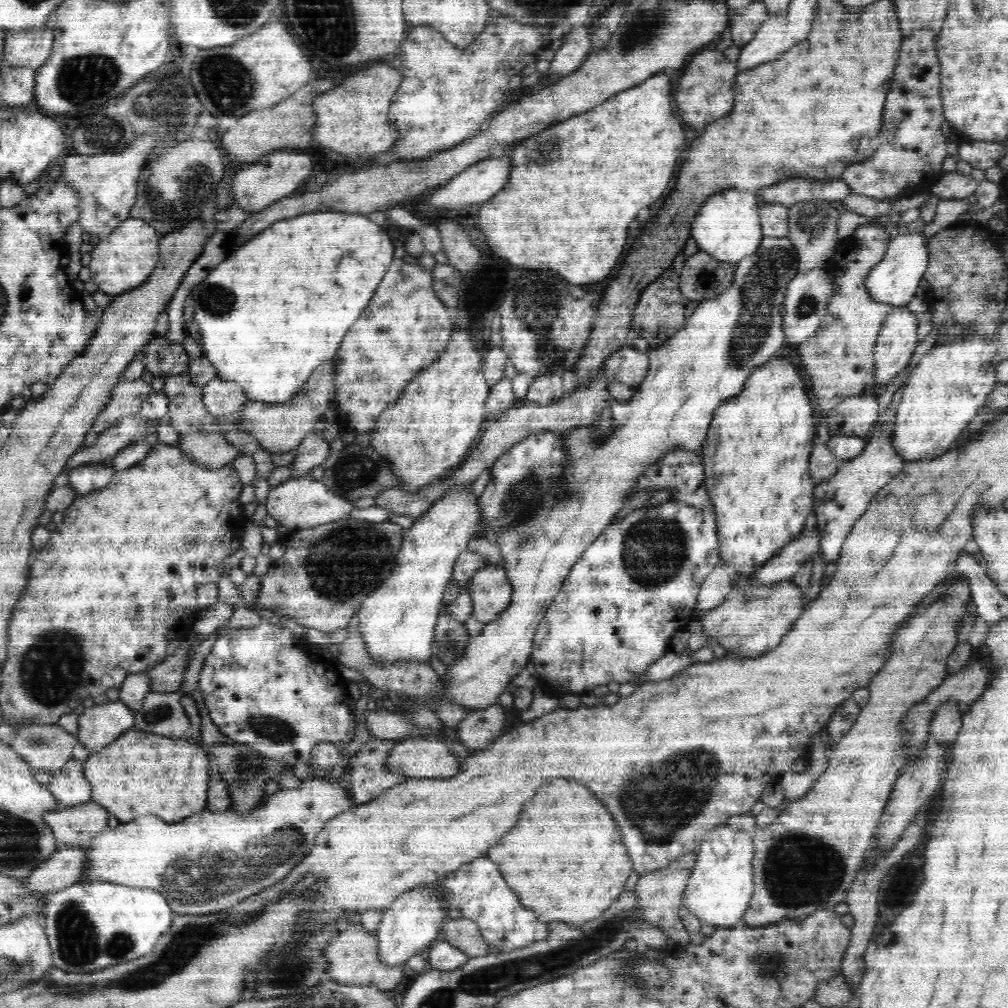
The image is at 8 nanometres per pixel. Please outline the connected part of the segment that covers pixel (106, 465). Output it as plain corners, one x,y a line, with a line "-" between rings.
105,460
100,463
88,463
76,467
65,478
65,484
73,488
78,497
108,486
114,476
114,465
109,460

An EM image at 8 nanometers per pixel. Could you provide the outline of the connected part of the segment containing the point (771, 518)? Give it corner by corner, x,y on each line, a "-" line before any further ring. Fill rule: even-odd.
772,360
772,362
768,362
768,366
760,365
752,372
752,376
748,378
742,394
738,394
736,398
732,398
732,402
726,402
724,406
720,405
713,414
707,437
703,445
699,448
698,453
703,462
705,487
713,504
712,510
715,513
717,521
717,538
719,540
721,558
724,559
728,568
735,574
738,574
738,576
748,578
748,576
758,572
783,546
786,546
788,542
792,542
796,536
800,536
800,532
804,528
804,522
808,522
806,518
810,514
813,516
812,490
814,490
814,484
812,484
810,474
808,474
808,460
810,460
810,452
812,452
812,446
814,446
814,442
810,442
810,440
814,440
814,436
816,436
816,424
818,420
814,419
814,410
812,409
812,404
810,404
812,401
812,398
809,398
808,392
806,391
799,367
788,360

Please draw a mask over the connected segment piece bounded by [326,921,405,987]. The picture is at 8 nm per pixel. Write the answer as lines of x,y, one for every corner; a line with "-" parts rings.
358,921
354,922
352,926
348,926
348,930
344,930
344,934
340,934
340,938
336,938
336,942
332,942
332,950
328,950
328,954
332,954
332,966
330,966
332,970
328,970
326,976
330,976
328,979
334,979
336,982
393,987
401,981
404,975
402,972
404,972
405,964
388,965
382,961
378,931
370,933

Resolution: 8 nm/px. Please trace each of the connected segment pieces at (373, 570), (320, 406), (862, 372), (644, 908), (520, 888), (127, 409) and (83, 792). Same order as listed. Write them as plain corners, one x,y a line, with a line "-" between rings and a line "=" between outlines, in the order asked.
350,518
294,530
283,544
283,556
273,561
261,580
260,606
322,632
348,627
364,599
396,566
403,532
397,523
365,523
=
326,362
288,402
272,404
248,401
243,406
241,421
236,424
242,431
256,438
260,447
270,454
286,455
289,450
296,449
308,433
314,432
314,424
322,419
328,408
334,406
335,390
336,384
332,382
332,362
=
859,226
856,232
846,240
848,248
836,250
836,262
826,262
826,270
833,282
832,296
828,298
828,312
821,319
820,327
808,340
799,343
798,356
802,360
804,370
808,372
808,378
812,382
814,394
818,398
818,406
824,413
838,406
844,398
856,395
873,395
874,384
874,352
880,329
884,321
895,308
890,303
880,303
875,300
866,287
866,279
888,251
888,244
892,239
888,238
888,232
878,232
878,226
=
698,851
680,856
666,868
646,873
646,875
638,879
638,884
635,886
636,895
638,895
638,900
640,900
638,915
662,929
673,945
687,945
690,942
690,934
682,924
680,910
683,908
683,892
694,868
=
552,780
550,784
540,786
536,796
524,804
518,824
488,850
487,858
518,894
516,898
520,898
522,906
534,910
534,914
544,922
556,920
570,926
580,926
608,910
632,874
632,860
620,842
620,830
616,830
616,822
612,822
608,810
604,810
604,806
600,806
584,786
564,780
=
142,378
134,382
121,380
112,388
112,396
104,410
96,416
92,430
100,433
116,425
121,418
138,413
142,402
152,390
151,385
143,382
=
72,758
50,776
46,783
62,807
76,806
91,800
92,787
83,773
83,762

